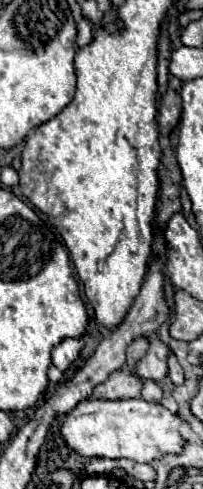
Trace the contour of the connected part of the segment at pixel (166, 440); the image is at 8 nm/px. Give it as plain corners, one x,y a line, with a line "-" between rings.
142,398
132,400
84,400
68,412
62,424
62,436
72,450
82,456
128,458
140,464
150,464
166,454
180,454
186,440
178,428
182,418
162,404
152,404

